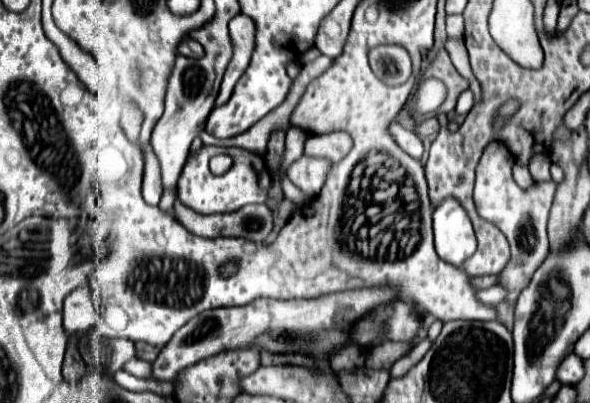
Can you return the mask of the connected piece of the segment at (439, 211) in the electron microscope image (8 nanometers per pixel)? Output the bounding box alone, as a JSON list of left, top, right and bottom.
[433,197,477,267]

